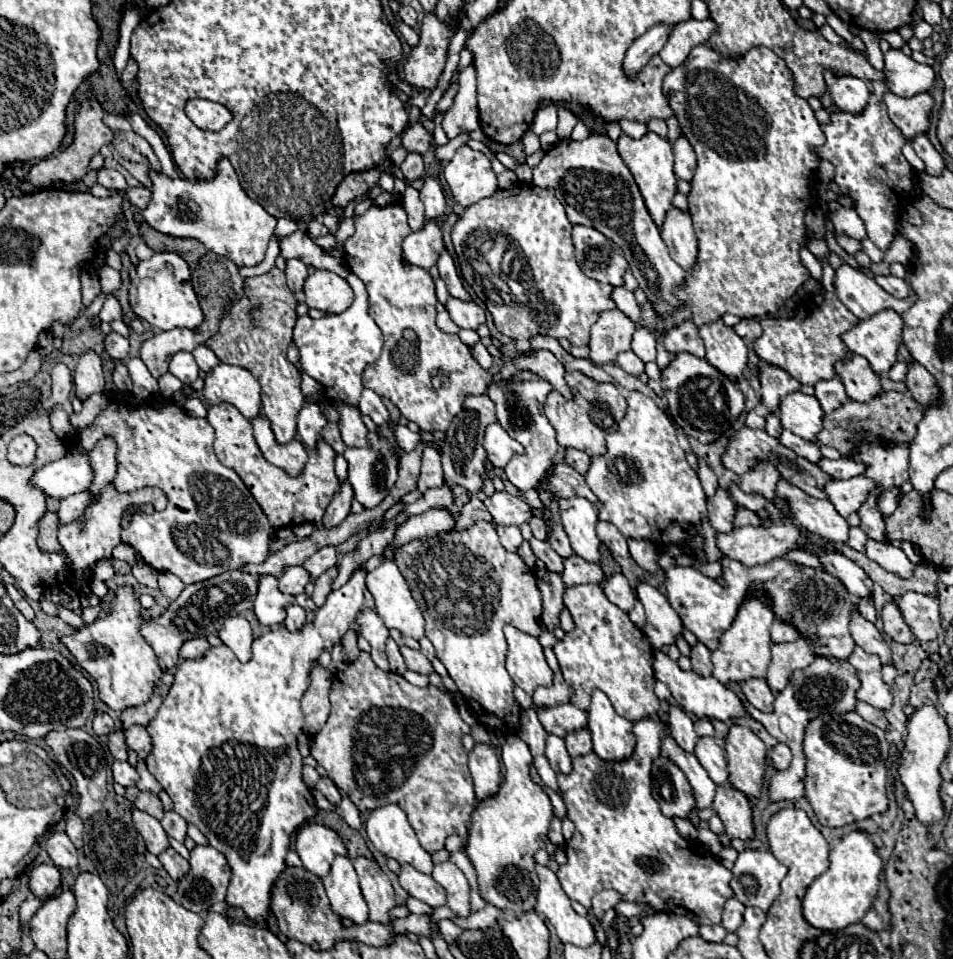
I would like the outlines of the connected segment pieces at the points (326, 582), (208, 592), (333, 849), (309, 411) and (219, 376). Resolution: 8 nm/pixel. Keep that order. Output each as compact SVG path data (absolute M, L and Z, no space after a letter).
M331 568L331 570L327 570L325 574L321 574L317 580L315 580L315 592L313 592L313 602L315 602L315 606L319 608L323 602L325 602L325 598L327 598L327 594L331 592L331 584L333 584L333 580L335 580L335 576L337 576L337 568Z
M229 570L221 576L209 578L205 582L189 584L183 588L177 600L173 600L159 616L151 616L139 628L141 636L149 642L149 646L159 656L161 670L171 670L179 662L179 648L193 638L203 638L219 632L221 624L229 616L237 616L247 608L253 608L253 600L257 596L257 576L243 570Z
M305 824L297 832L297 854L309 872L325 878L335 856L347 856L347 848L335 830L321 824Z
M307 400L303 410L299 412L299 422L297 422L297 434L307 450L313 450L317 446L317 440L321 438L321 430L325 428L327 420L321 414L319 406L313 400Z
M219 364L205 376L205 404L233 404L245 418L253 420L261 412L261 388L253 374L239 366Z

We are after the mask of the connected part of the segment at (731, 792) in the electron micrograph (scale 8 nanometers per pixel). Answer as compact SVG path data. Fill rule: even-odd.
M729 784L717 786L713 808L725 824L725 830L727 830L727 834L723 836L725 842L729 842L731 838L743 838L743 840L755 838L753 810L745 794L741 792L737 794L737 790Z

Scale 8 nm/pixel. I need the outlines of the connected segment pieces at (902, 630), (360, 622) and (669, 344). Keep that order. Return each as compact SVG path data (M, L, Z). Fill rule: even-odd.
M895 602L885 604L883 608L883 626L885 626L885 634L891 640L897 640L901 644L911 644L915 640L913 630L909 628L909 624L905 624L905 618L901 616L901 610L897 608Z
M363 608L357 616L357 632L371 644L371 656L373 662L381 670L389 670L389 662L385 656L385 640L389 638L389 630L383 624L383 620L377 616L375 610Z
M691 320L683 322L679 328L673 328L665 336L663 346L671 356L681 354L681 352L689 352L689 354L693 354L697 358L705 356L705 348L703 348L703 340L699 336L699 328Z

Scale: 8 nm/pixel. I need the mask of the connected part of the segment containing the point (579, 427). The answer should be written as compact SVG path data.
M569 372L567 382L575 392L573 400L565 400L559 392L551 392L547 398L545 416L551 422L551 426L557 430L557 442L563 448L577 448L587 452L589 456L599 456L605 454L605 436L609 432L617 430L617 424L623 420L627 402L619 394L619 390L613 384L599 384L591 378L587 378L581 372Z

